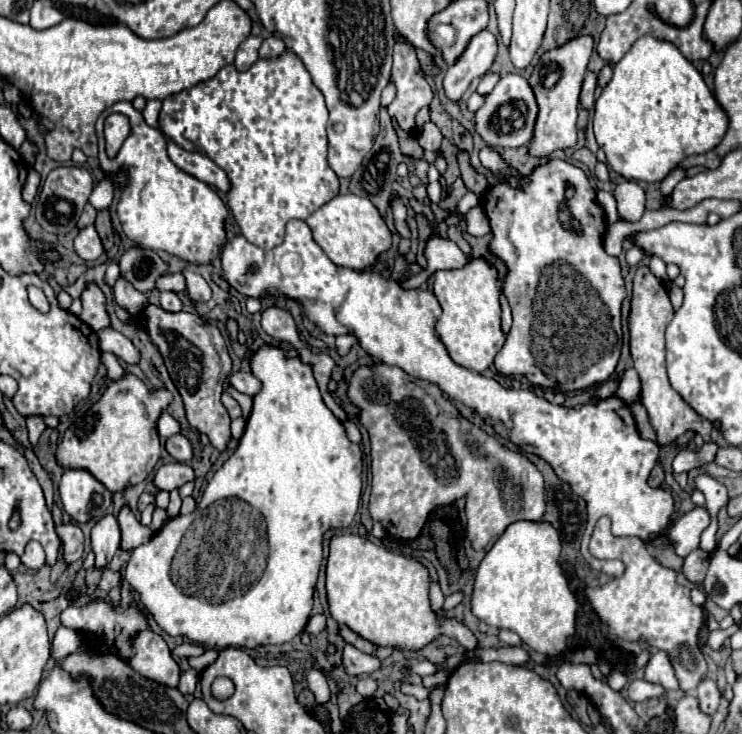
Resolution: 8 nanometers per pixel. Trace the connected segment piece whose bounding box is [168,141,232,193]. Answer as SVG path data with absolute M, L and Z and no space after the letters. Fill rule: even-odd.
M168 143L168 157L172 159L174 165L178 165L182 171L194 175L196 179L210 183L212 187L216 187L218 191L228 193L230 191L230 183L228 183L228 175L224 169L216 167L216 163L212 163L206 155L194 153L194 151L184 151L178 143Z

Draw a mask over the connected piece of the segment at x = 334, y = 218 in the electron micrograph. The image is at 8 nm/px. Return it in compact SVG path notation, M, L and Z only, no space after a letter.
M352 193L334 197L318 211L314 211L306 219L306 223L314 233L314 241L322 247L322 251L330 257L330 261L354 271L370 269L376 263L376 259L382 253L386 253L392 245L392 233L386 221L382 219L380 211L370 203L370 199Z

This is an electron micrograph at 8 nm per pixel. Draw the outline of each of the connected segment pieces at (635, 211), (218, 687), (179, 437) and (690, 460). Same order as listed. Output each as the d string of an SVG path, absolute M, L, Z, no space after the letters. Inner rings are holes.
M634 181L618 183L614 189L618 215L622 221L636 223L644 213L644 189Z
M218 677L218 679L214 681L214 685L212 685L212 693L214 693L214 697L218 697L218 699L226 699L226 697L230 697L230 695L234 693L234 685L232 685L232 681L226 679L226 677Z
M176 433L172 435L168 441L166 441L166 451L176 459L176 461L190 461L192 459L192 445L190 441L182 435L182 433Z
M708 441L708 443L704 443L702 449L681 449L678 455L676 455L674 463L672 463L674 473L689 472L696 467L714 461L716 451L718 451L718 443L716 443L716 441Z

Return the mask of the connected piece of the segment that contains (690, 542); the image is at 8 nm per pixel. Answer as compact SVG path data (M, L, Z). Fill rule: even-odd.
M694 507L692 511L684 513L672 525L672 529L668 533L668 539L672 541L672 545L676 549L676 555L686 557L690 551L698 549L700 535L708 527L708 523L710 523L710 515L702 507Z

